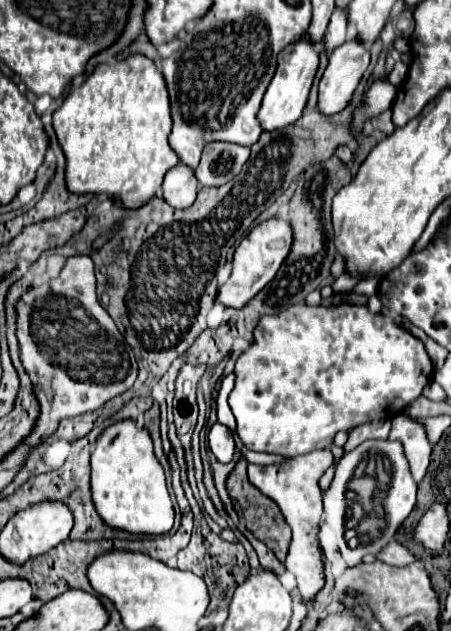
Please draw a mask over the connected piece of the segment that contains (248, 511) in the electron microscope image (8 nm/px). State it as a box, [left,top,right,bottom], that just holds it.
[227,458,291,554]

